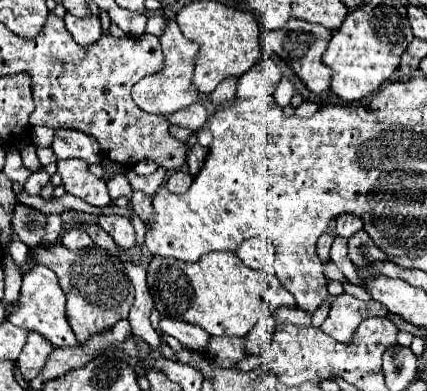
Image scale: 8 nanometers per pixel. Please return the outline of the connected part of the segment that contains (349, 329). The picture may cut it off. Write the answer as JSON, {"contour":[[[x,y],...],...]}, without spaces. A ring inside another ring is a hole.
{"contour":[[[341,293],[333,299],[329,317],[321,327],[327,335],[341,343],[349,343],[359,323],[367,317],[387,317],[389,311],[377,301],[361,301],[349,293]]]}

